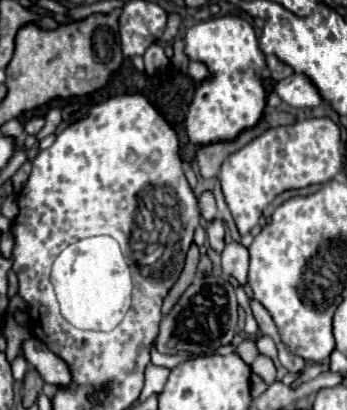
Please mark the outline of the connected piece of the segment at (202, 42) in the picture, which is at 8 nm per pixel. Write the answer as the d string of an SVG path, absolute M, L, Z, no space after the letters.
M216 16L198 22L184 36L184 52L190 60L204 62L208 68L208 78L194 92L186 116L190 142L198 146L226 142L234 140L246 128L252 128L266 106L266 92L260 78L266 58L258 48L258 38L250 22L238 16Z

